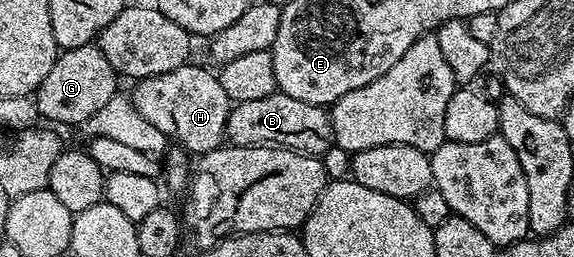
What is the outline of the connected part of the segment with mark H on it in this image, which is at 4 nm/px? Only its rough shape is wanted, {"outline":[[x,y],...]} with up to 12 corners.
{"outline":[[213,69],[135,81],[137,112],[197,156],[223,145],[232,103]]}

